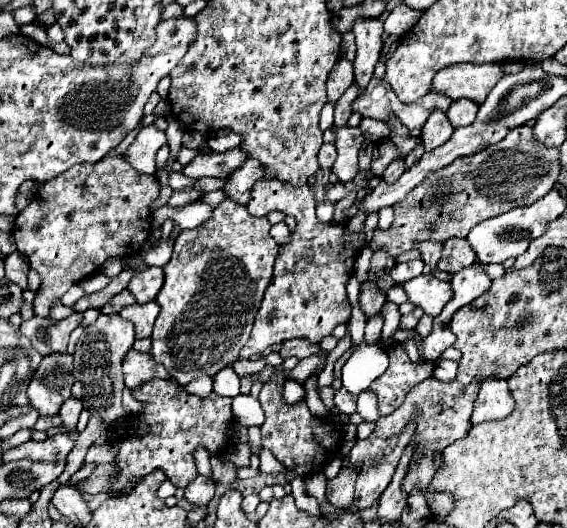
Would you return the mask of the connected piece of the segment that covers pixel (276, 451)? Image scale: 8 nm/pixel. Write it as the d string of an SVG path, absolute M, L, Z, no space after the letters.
M277 373L273 375L261 389L259 401L265 411L265 423L261 427L263 435L263 447L269 449L285 467L295 471L295 475L305 477L323 467L323 463L331 461L339 449L341 449L341 427L329 421L327 417L315 417L311 415L305 399L301 399L295 405L289 405L283 399L283 385L285 385L285 375Z

